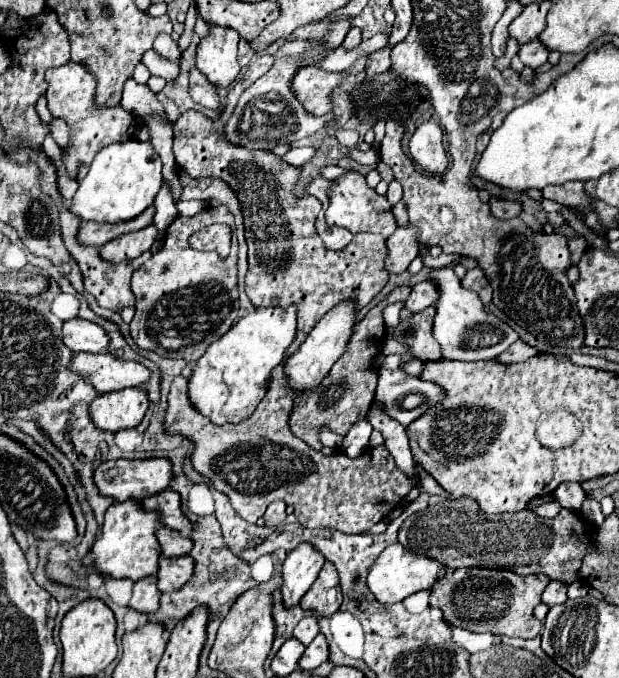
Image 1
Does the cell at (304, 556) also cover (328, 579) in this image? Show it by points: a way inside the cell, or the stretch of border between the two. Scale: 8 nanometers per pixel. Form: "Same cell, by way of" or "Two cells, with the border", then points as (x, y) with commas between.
Two cells, with the border (299, 606), (302, 597), (316, 582), (325, 562)

